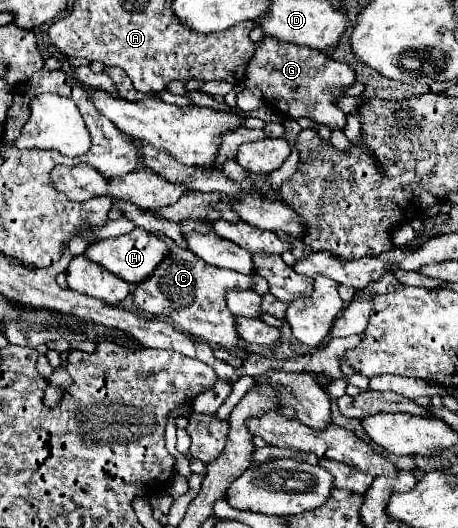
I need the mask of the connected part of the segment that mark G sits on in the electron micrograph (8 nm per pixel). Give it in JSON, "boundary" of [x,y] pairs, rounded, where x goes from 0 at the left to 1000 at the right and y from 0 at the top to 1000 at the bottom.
{"boundary":[[[576,70],[568,85],[559,85],[559,100],[550,119],[541,123],[533,161],[541,169],[568,169],[581,195],[598,199],[611,214],[633,225],[672,222],[694,237],[729,244],[751,244],[755,218],[734,203],[734,188],[751,180],[751,172],[773,157],[777,142],[760,119],[729,116],[725,108],[672,93],[651,89],[642,81],[611,78],[603,70]]]}

